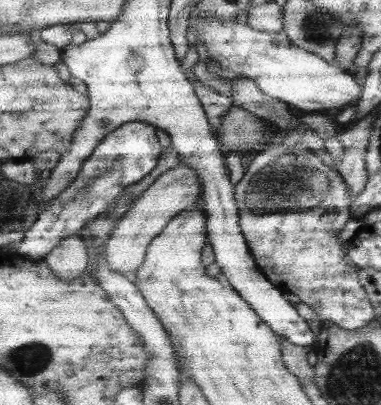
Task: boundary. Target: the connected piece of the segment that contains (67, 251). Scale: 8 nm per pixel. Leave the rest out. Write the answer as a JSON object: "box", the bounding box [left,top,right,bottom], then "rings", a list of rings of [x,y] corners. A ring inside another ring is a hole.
{"box":[45,233,91,281],"rings":[[[81,233],[65,237],[55,247],[55,251],[51,251],[45,259],[47,267],[63,281],[81,279],[81,275],[87,275],[89,261],[91,261],[89,259],[89,245],[81,237]]]}

